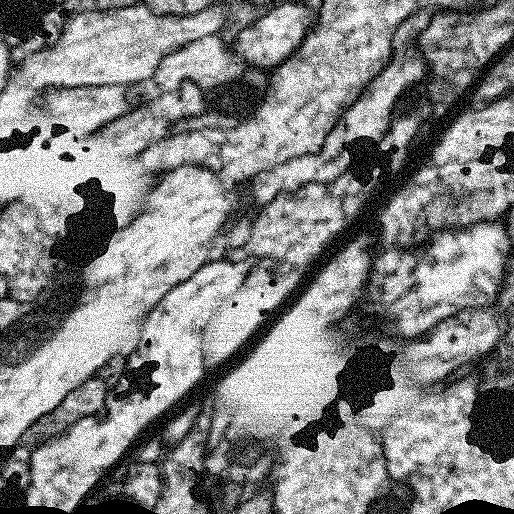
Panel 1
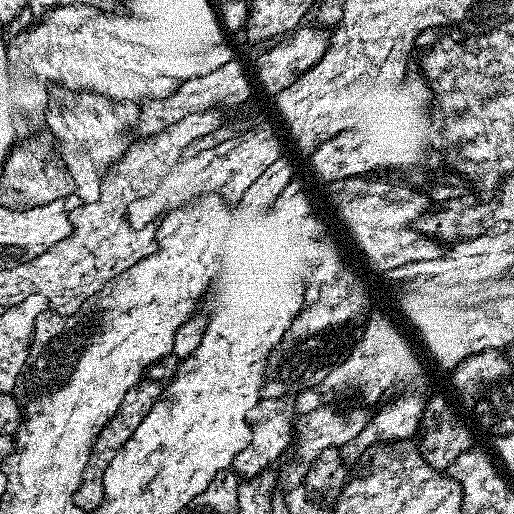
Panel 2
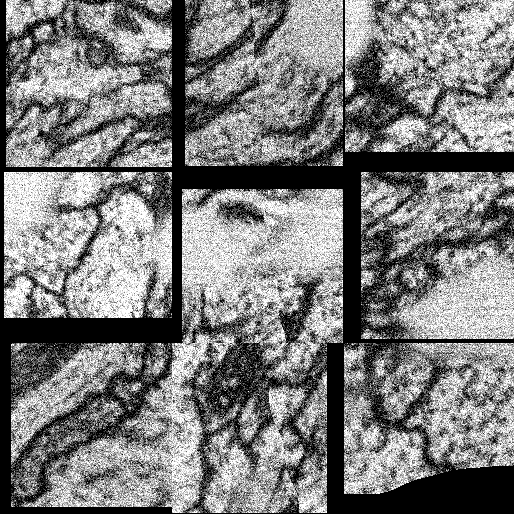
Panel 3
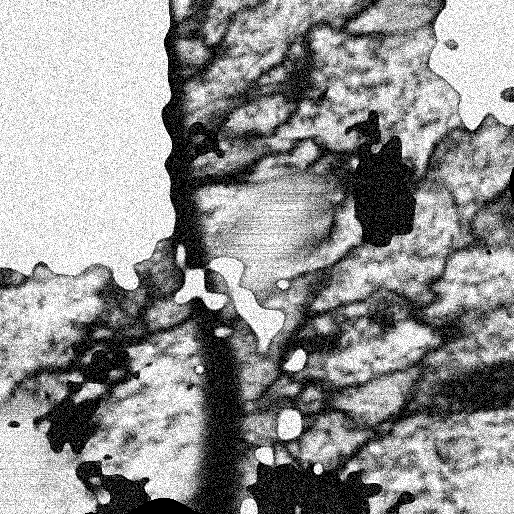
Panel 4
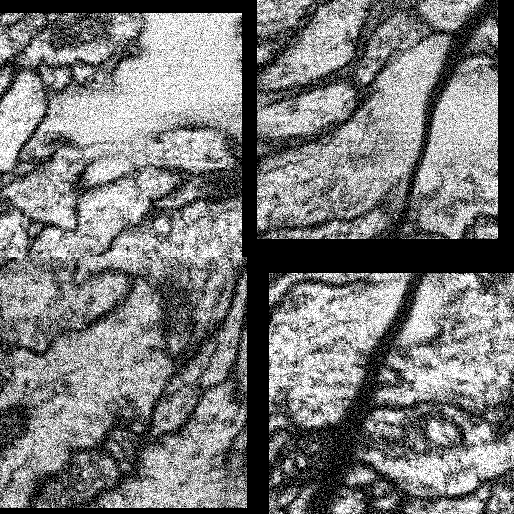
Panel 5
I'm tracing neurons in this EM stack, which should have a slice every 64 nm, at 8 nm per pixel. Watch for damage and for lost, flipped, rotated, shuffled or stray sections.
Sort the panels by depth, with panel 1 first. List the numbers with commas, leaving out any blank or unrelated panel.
1, 2, 3, 5, 4

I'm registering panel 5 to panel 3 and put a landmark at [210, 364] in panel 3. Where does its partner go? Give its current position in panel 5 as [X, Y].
[285, 430]

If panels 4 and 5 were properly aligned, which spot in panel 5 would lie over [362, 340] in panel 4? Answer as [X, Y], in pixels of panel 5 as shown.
[419, 453]

